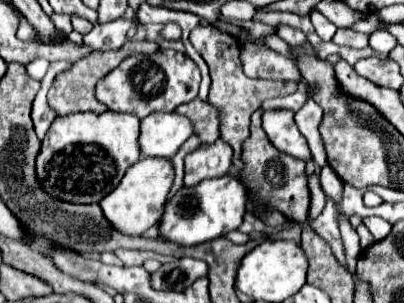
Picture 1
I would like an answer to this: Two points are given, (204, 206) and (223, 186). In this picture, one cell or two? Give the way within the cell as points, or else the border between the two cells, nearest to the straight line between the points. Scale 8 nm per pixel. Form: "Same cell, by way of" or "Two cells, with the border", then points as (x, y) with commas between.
Same cell, by way of (216, 198)

